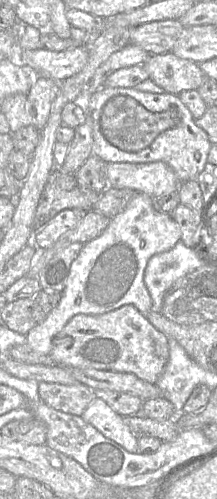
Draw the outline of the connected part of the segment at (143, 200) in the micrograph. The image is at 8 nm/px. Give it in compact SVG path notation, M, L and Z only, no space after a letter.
M137 193L99 237L83 245L70 266L60 302L42 323L26 334L26 344L39 354L49 355L53 338L78 314L101 315L128 304L148 314L152 299L144 283L147 263L152 256L171 250L179 241L181 230L171 214L158 210L154 198Z

